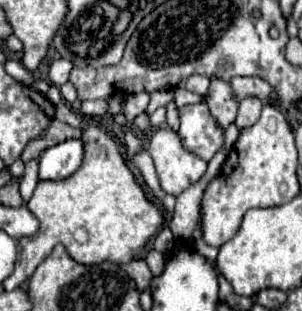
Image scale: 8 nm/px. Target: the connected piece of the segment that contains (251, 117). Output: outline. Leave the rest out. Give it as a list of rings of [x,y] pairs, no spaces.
[[[256,97],[242,99],[242,101],[240,101],[240,109],[238,109],[238,117],[236,117],[236,125],[238,125],[238,129],[256,123],[258,117],[260,117],[262,105],[264,105],[264,103],[262,103],[260,99],[256,99]]]

